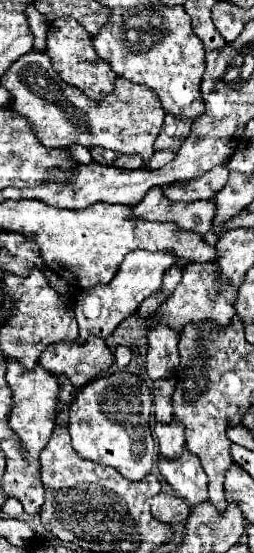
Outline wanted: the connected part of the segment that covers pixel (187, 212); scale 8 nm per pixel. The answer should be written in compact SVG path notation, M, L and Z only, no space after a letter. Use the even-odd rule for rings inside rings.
M154 186L138 204L132 206L132 212L138 220L172 222L184 230L204 234L208 232L208 226L212 226L212 216L216 212L214 208L212 200L172 202L164 196L162 186Z

